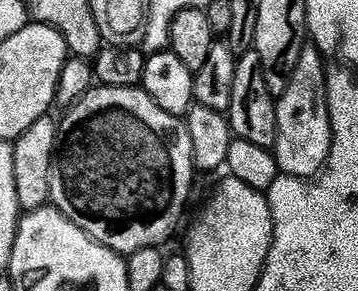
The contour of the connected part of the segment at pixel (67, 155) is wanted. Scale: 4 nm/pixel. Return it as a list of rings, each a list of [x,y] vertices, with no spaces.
[[[99,83],[93,84],[92,88],[86,90],[83,95],[63,110],[64,118],[61,116],[56,122],[56,134],[54,135],[54,147],[50,151],[50,191],[48,200],[57,211],[66,215],[70,223],[82,227],[86,235],[90,235],[98,243],[110,247],[115,253],[121,255],[136,255],[139,249],[148,249],[151,245],[160,245],[176,229],[180,221],[180,212],[188,201],[188,192],[192,189],[192,148],[190,147],[190,135],[186,131],[181,118],[170,115],[150,99],[150,95],[142,87],[131,85],[130,87],[110,87]]]

